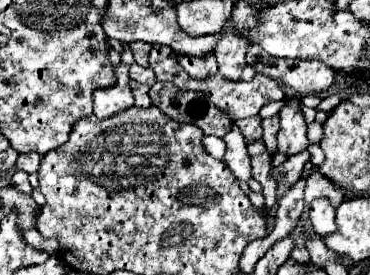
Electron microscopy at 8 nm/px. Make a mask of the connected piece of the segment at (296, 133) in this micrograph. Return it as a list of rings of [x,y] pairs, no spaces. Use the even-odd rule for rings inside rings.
[[[290,100],[280,110],[280,132],[278,132],[278,152],[292,156],[304,152],[308,146],[306,122],[300,112],[300,102]]]

